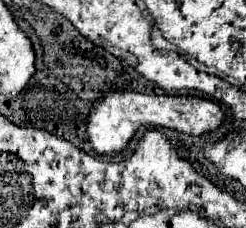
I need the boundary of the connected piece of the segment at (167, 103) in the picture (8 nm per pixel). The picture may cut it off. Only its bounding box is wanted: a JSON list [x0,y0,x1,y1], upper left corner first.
[88,92,226,156]

